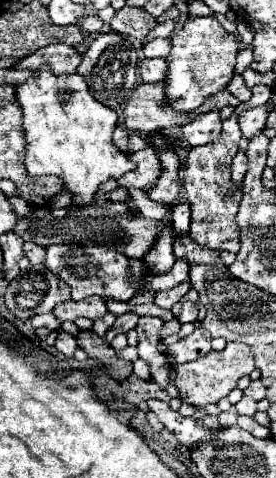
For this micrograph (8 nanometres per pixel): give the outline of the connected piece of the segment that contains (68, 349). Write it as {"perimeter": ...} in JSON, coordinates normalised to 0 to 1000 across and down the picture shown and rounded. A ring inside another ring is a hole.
{"perimeter":[[[217,690],[217,699],[210,699],[210,711],[203,711],[203,720],[196,720],[225,741],[239,741],[246,749],[261,749],[268,745],[268,732],[283,728],[283,720],[275,720],[275,711],[268,711],[268,703],[261,699],[246,699],[246,695],[232,695],[232,690]]]}

